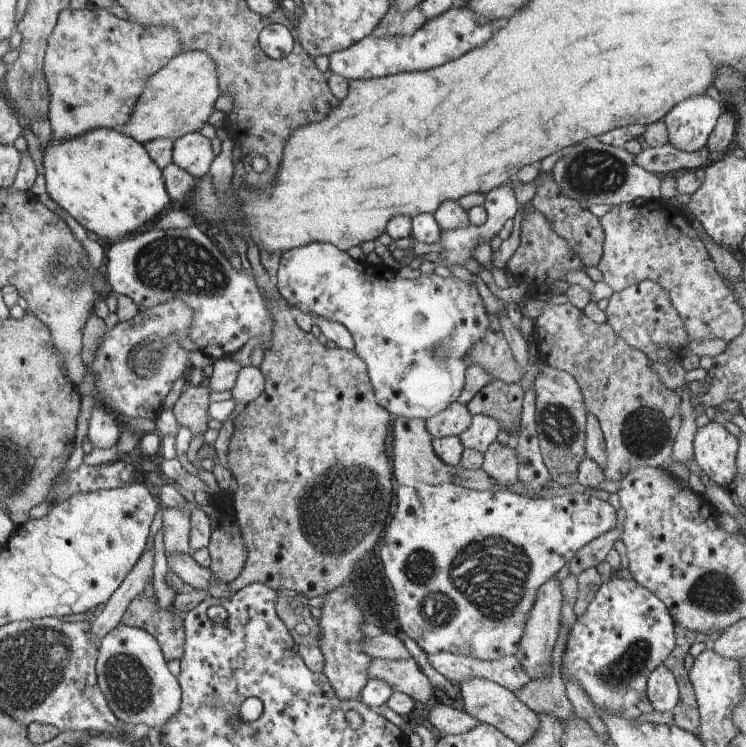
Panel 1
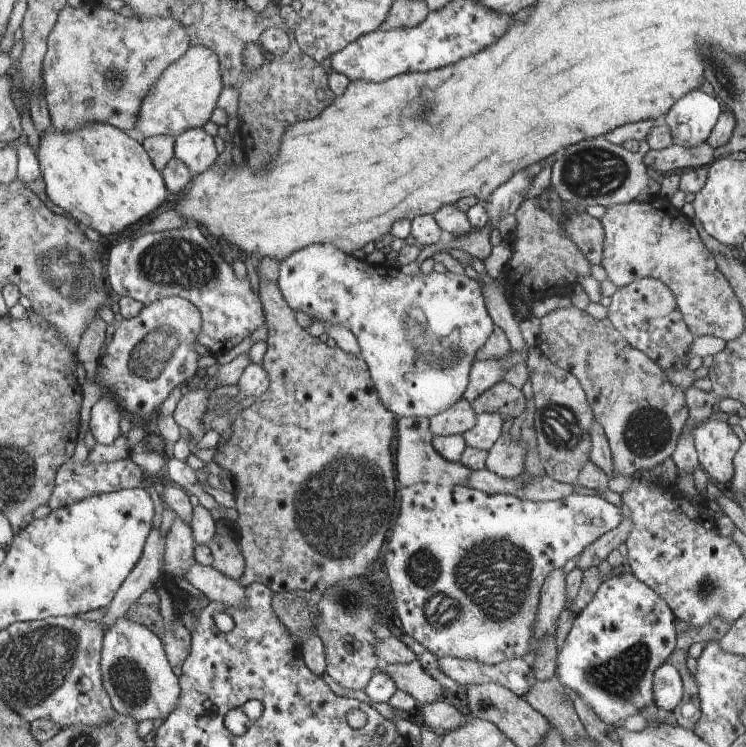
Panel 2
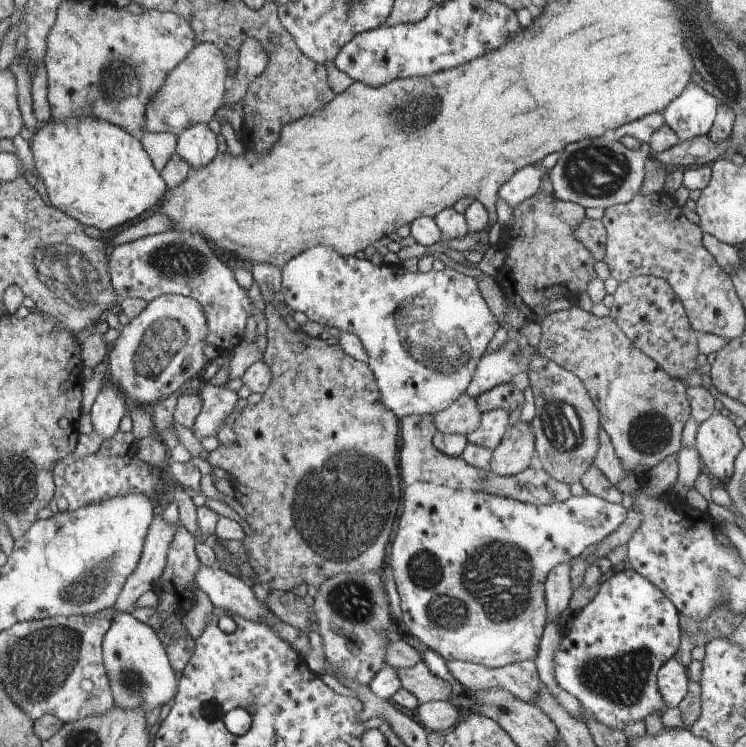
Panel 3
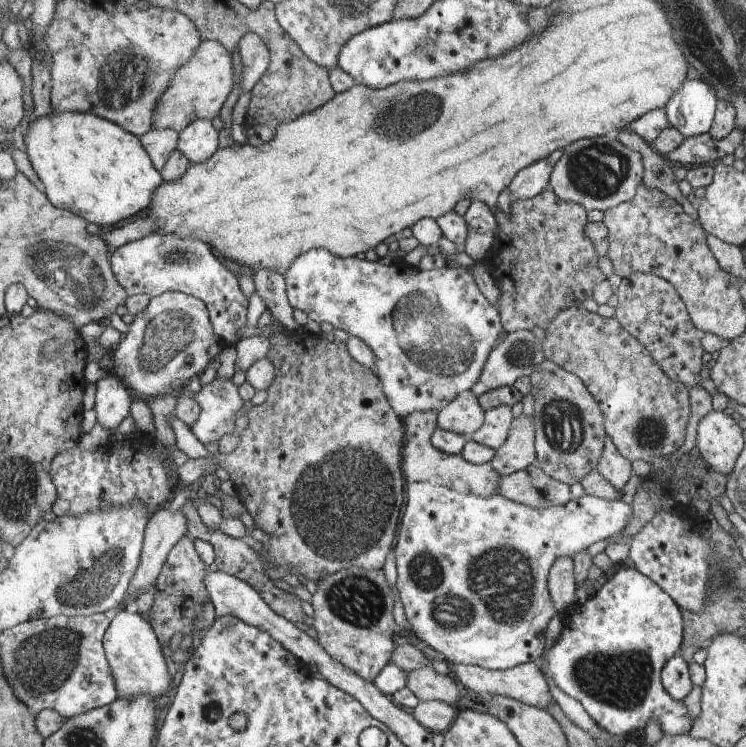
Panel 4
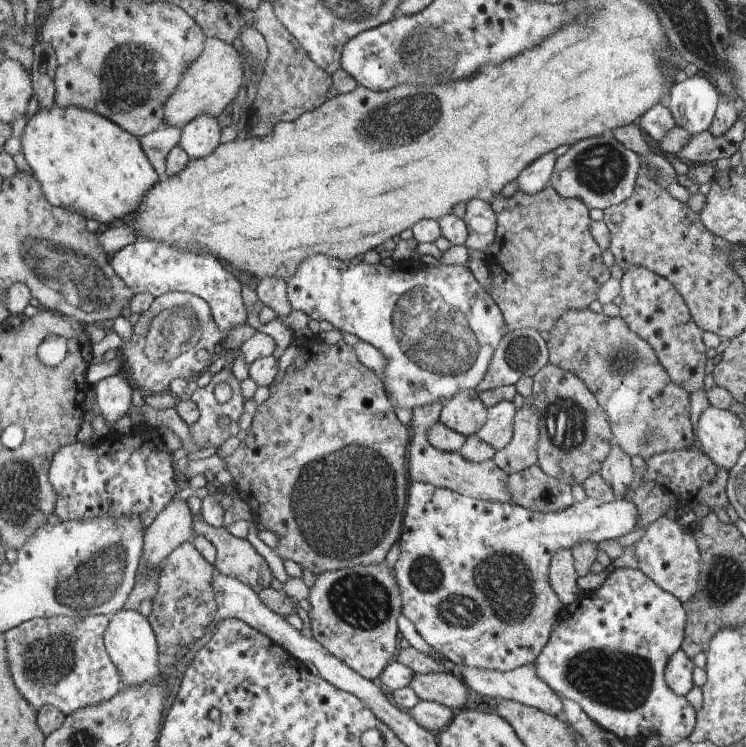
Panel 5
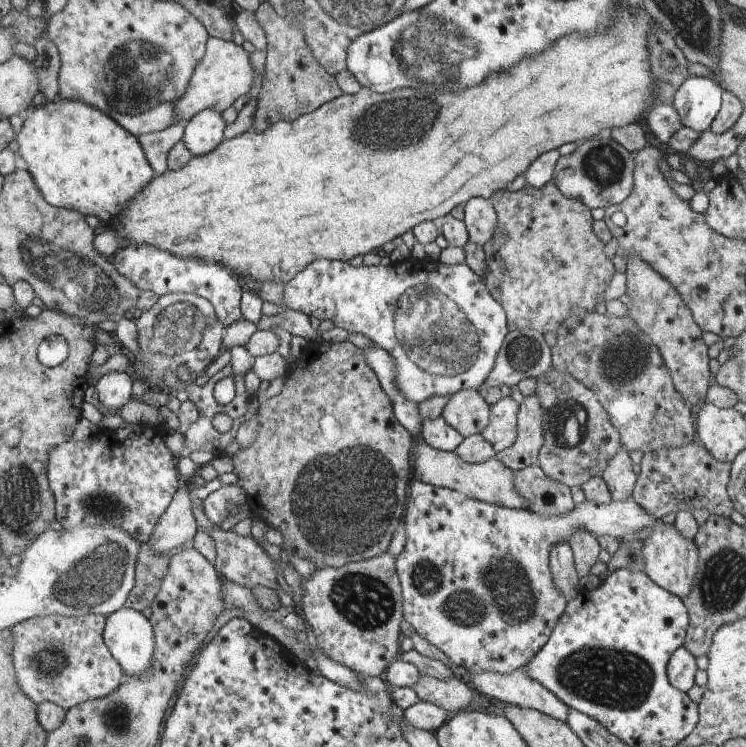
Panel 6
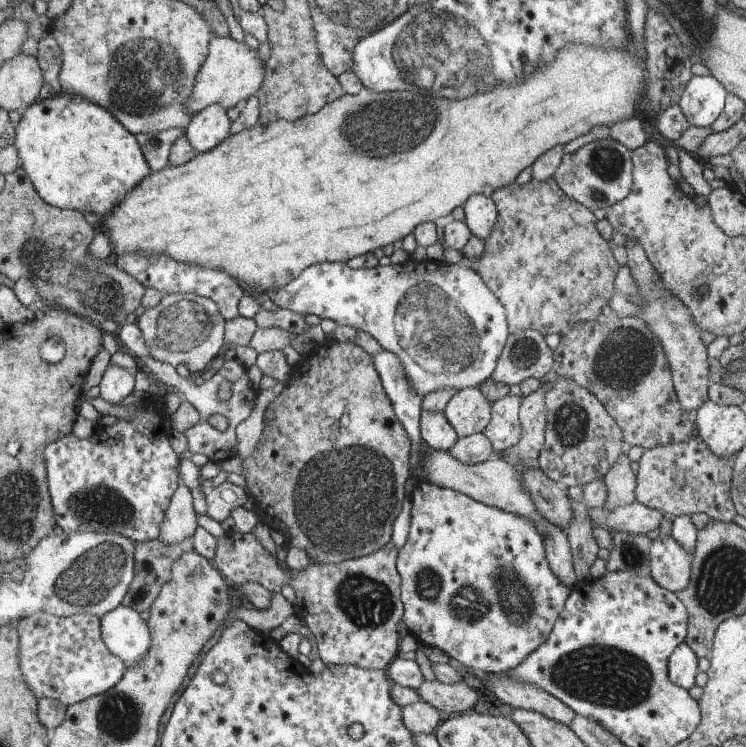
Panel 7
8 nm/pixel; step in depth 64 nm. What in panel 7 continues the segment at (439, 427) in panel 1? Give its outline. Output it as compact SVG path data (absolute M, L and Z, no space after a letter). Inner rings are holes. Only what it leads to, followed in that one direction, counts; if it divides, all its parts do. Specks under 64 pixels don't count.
M468 387L456 392L443 412L459 438L464 438L483 433L490 426L492 406L481 389Z

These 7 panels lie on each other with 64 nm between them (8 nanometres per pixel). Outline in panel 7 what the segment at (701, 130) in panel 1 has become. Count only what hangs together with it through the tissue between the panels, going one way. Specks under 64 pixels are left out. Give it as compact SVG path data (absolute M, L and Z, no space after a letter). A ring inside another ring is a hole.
M712 76L691 77L678 106L691 126L712 127L725 108L726 90Z

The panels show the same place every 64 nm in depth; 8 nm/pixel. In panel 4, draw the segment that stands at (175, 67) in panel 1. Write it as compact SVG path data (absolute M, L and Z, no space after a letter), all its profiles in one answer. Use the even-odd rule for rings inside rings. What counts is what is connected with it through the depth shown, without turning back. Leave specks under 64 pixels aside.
M203 41L195 54L176 72L169 88L154 108L152 129L184 131L196 120L213 120L232 90L232 52L219 41Z

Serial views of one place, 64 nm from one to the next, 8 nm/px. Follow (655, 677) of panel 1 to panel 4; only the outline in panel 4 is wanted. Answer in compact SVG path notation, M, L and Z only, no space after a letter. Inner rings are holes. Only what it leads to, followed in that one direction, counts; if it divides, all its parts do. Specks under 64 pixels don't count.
M679 652L668 660L662 671L662 684L668 694L676 701L684 701L684 698L693 690L688 669L689 662L686 662Z

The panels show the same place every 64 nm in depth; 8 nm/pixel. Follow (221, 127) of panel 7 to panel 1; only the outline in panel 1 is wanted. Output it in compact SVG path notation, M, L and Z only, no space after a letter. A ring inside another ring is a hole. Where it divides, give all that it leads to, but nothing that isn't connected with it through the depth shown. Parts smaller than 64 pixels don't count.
M200 132L189 133L177 139L173 142L171 160L197 181L210 170L210 164L214 160L210 140L202 136Z

